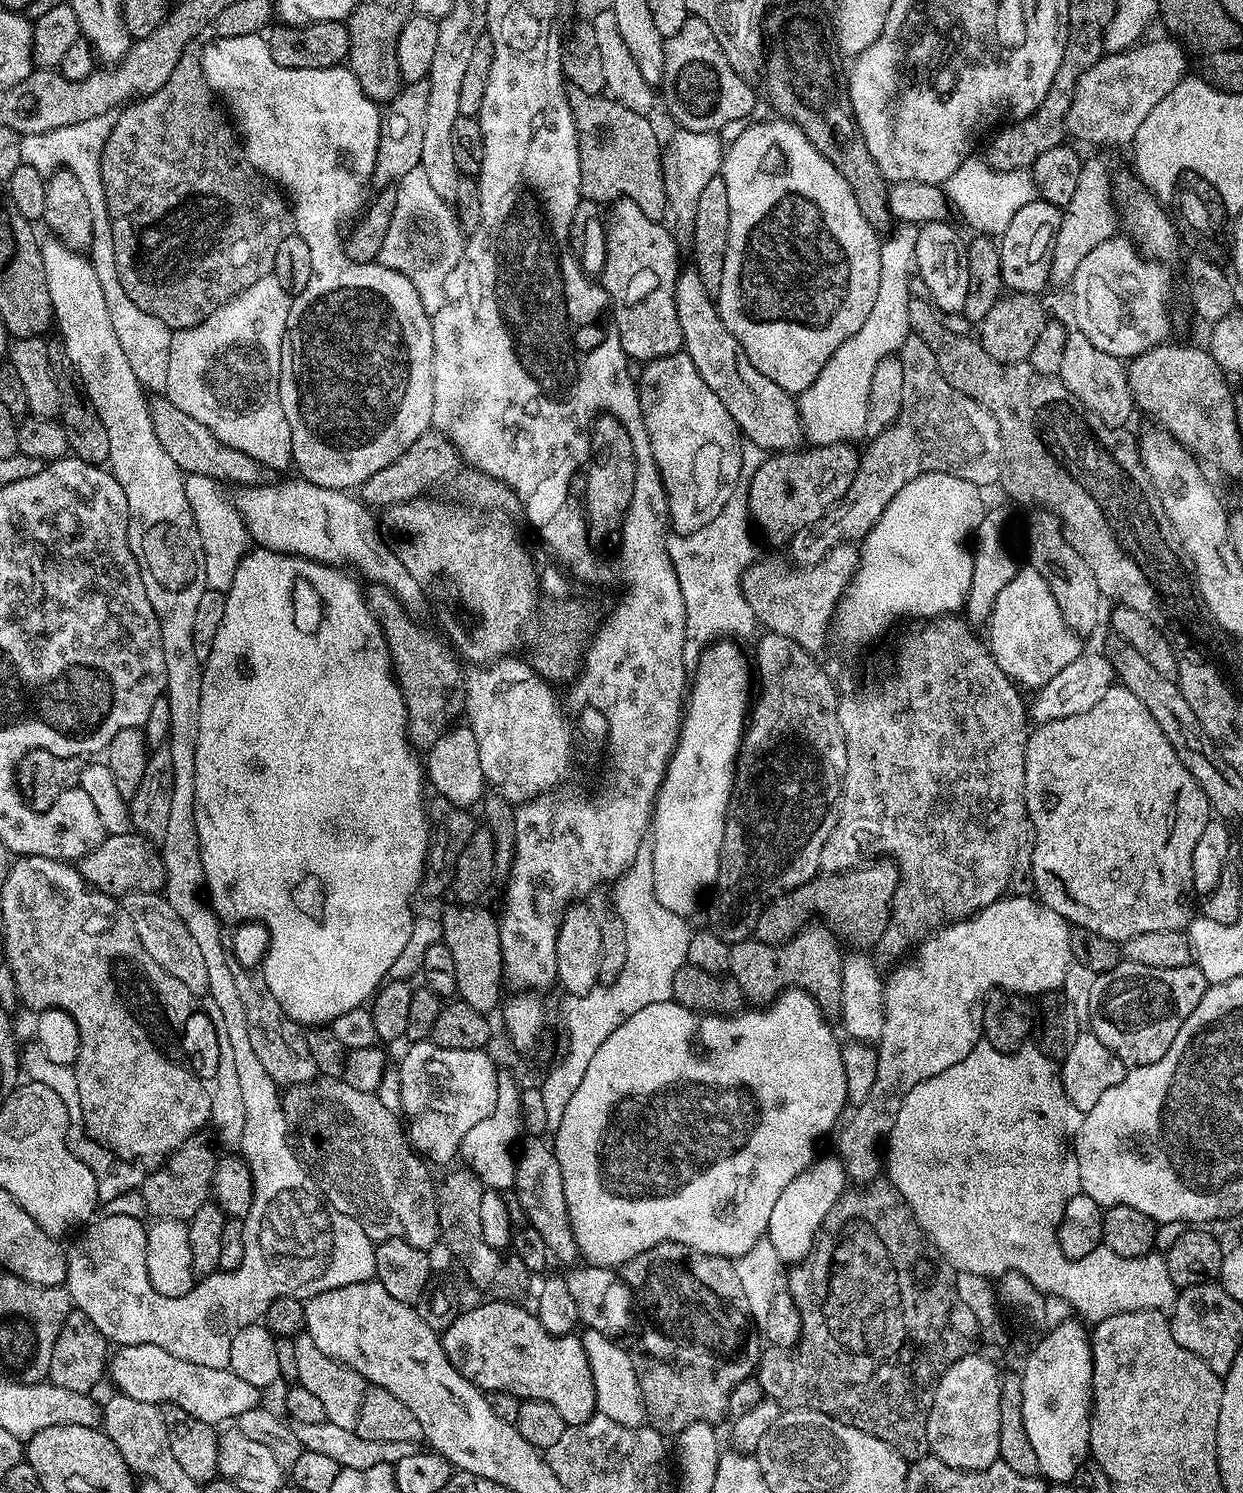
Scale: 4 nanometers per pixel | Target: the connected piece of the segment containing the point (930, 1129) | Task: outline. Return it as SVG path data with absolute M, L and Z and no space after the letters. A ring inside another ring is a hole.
M981 1042L974 1046L974 1050L970 1050L970 1054L966 1054L966 1058L962 1058L962 1062L958 1062L958 1066L942 1070L942 1074L934 1074L934 1078L926 1078L926 1082L918 1082L918 1086L914 1086L914 1090L910 1090L906 1098L902 1098L902 1106L894 1118L894 1126L886 1141L886 1176L887 1172L889 1176L887 1179L912 1211L916 1225L924 1231L924 1235L957 1273L969 1272L987 1278L1001 1278L1010 1272L1016 1272L1026 1277L1041 1294L1061 1296L1077 1312L1077 1317L1085 1316L1080 1317L1085 1321L1099 1322L1123 1312L1164 1312L1171 1309L1176 1303L1178 1289L1174 1282L1170 1282L1170 1270L1166 1270L1163 1255L1149 1254L1123 1260L1111 1254L1095 1254L1077 1261L1063 1256L1058 1244L1059 1223L1062 1222L1066 1202L1070 1202L1070 1198L1074 1198L1080 1192L1078 1162L1075 1147L1070 1143L1070 1128L1068 1132L1068 1112L1070 1113L1070 1105L1060 1081L1057 1065L1039 1047L1024 1046L1010 1053L999 1052L994 1050L994 1046Z

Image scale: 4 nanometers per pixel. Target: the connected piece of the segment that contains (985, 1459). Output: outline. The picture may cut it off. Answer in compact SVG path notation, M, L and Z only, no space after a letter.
M979 1354L964 1356L954 1366L942 1374L942 1378L936 1387L934 1402L928 1411L928 1446L931 1455L937 1456L946 1466L960 1468L964 1472L977 1472L988 1468L994 1461L999 1460L998 1450L998 1402L1000 1401L1001 1369L995 1363L986 1361Z

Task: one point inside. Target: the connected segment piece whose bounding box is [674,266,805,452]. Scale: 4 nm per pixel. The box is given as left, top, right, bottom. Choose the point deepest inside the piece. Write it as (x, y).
(767, 416)

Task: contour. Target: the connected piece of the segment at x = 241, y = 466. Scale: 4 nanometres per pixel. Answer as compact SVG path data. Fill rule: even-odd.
M156 398L149 403L150 422L154 422L154 435L158 442L178 462L180 469L189 476L205 476L217 482L231 486L247 486L249 484L267 484L270 480L269 469L260 464L249 454L224 445L197 419L186 414L186 410L178 410L167 398Z

